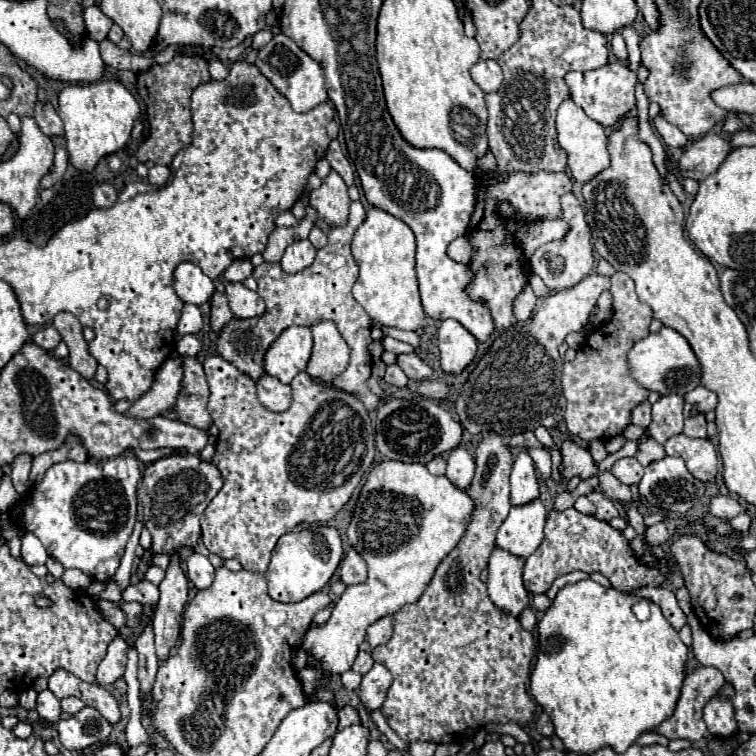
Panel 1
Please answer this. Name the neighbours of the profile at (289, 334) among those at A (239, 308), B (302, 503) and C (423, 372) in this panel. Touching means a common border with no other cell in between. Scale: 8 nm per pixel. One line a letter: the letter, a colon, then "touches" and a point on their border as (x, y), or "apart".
A: apart
B: touches (296, 375)
C: apart

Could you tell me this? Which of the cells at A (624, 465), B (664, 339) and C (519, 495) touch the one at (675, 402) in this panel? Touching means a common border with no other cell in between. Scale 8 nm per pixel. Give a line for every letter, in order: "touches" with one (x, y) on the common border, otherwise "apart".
A: apart
B: touches (673, 393)
C: apart

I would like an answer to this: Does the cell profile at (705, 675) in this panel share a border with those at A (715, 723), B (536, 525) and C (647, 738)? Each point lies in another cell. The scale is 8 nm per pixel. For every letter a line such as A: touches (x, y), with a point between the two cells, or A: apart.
A: touches (703, 712)
B: apart
C: touches (662, 735)

